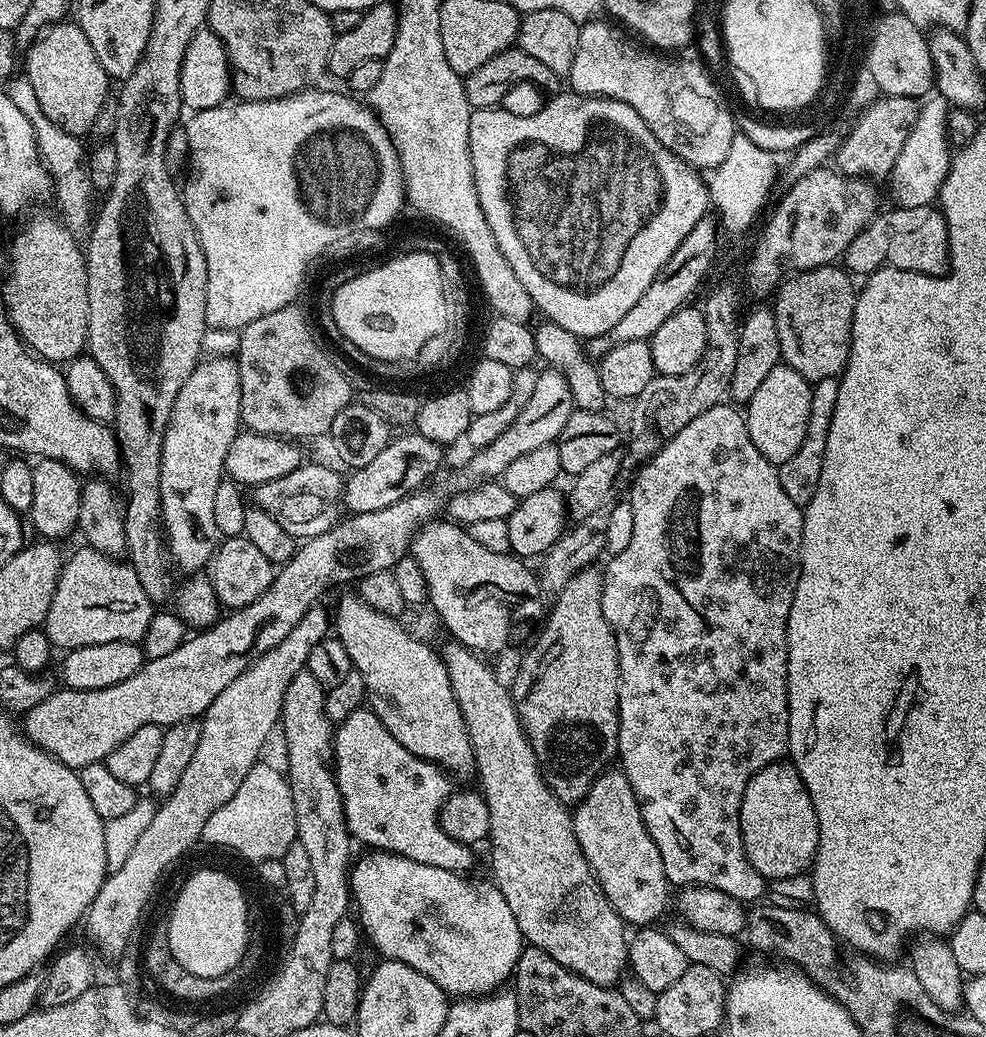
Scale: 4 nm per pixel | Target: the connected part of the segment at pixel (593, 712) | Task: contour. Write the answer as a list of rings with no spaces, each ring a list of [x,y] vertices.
[[[590,567],[576,572],[564,589],[555,593],[553,600],[556,601],[550,604],[543,621],[544,629],[525,654],[516,672],[516,681],[510,684],[520,725],[528,735],[542,778],[565,806],[579,804],[601,772],[611,765],[608,763],[611,760],[613,763],[618,756],[620,659],[614,630],[602,614],[603,589],[603,575],[595,567]]]

